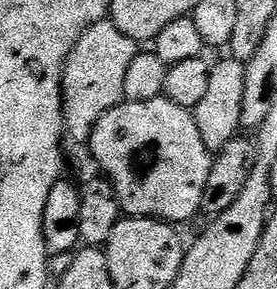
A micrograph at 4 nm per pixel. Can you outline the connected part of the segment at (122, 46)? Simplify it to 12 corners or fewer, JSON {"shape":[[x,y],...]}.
{"shape":[[109,21],[78,38],[62,67],[62,125],[89,144],[126,99],[139,44]]}

